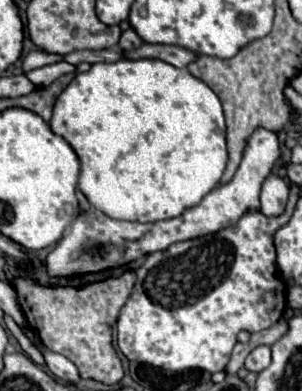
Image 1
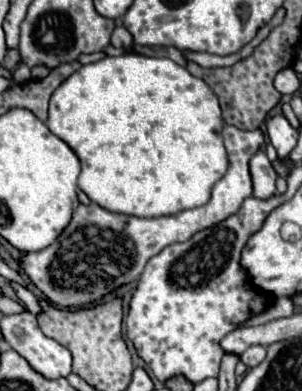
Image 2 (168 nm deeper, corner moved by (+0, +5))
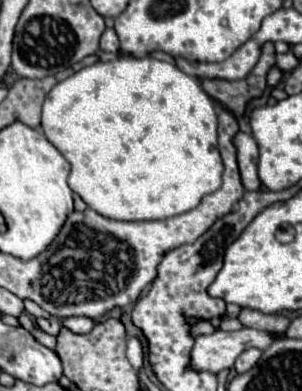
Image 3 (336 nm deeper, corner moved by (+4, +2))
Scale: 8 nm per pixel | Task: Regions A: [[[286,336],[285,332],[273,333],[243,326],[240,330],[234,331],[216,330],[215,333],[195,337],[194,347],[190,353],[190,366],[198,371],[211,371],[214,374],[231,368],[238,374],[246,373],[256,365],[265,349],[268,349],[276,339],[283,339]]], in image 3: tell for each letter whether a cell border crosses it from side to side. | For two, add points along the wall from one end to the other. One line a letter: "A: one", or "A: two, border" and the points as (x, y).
A: two, border (262, 351), (255, 347), (246, 348), (235, 359), (233, 367)

